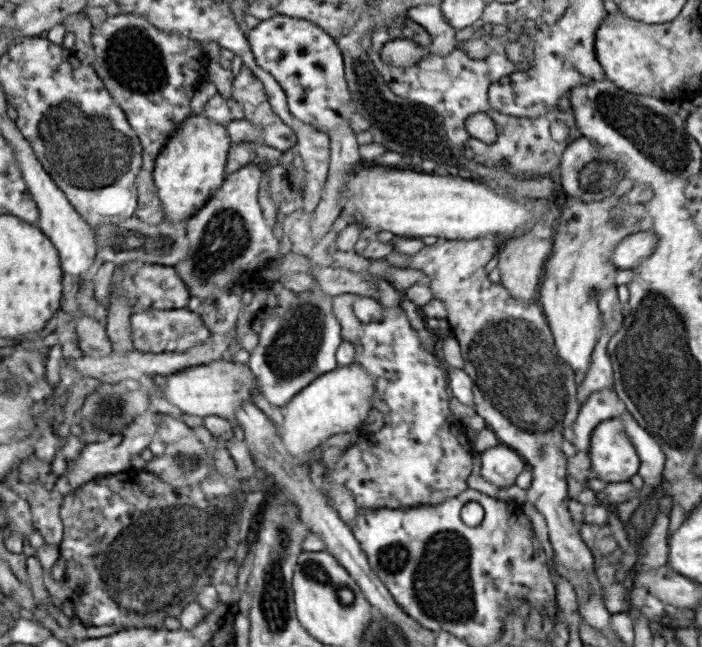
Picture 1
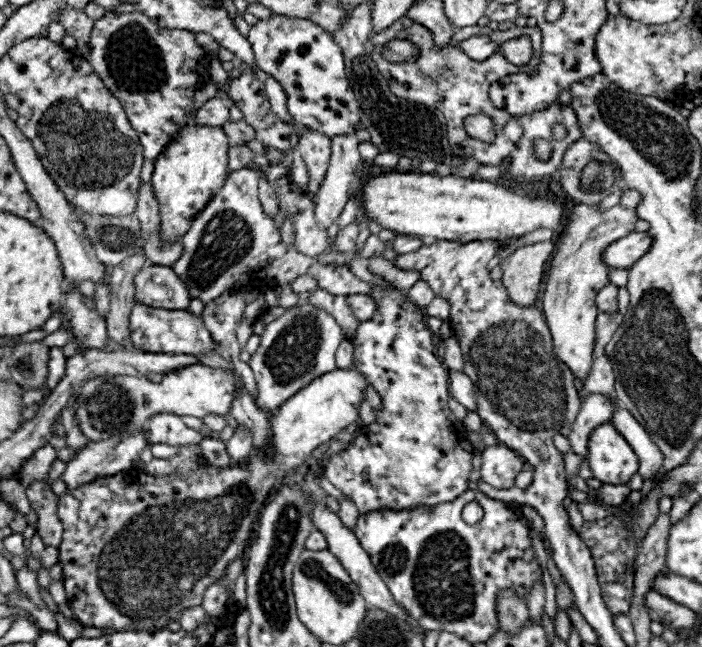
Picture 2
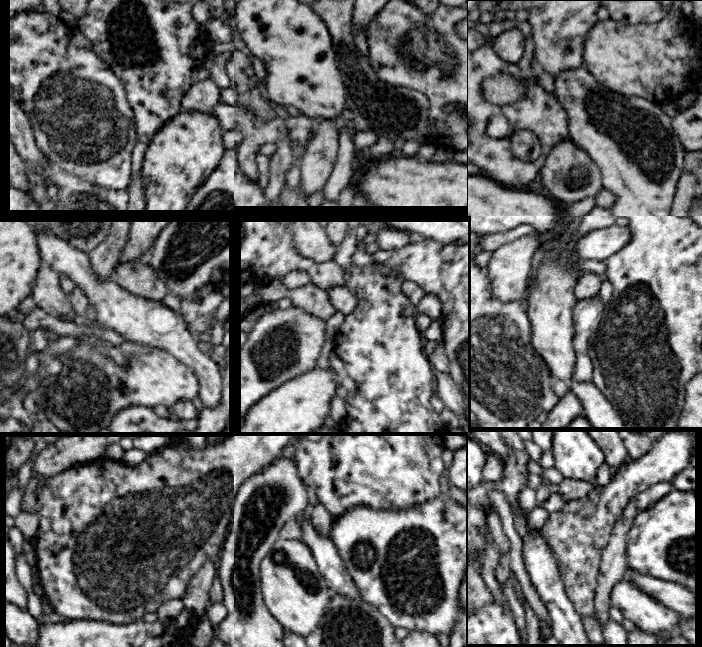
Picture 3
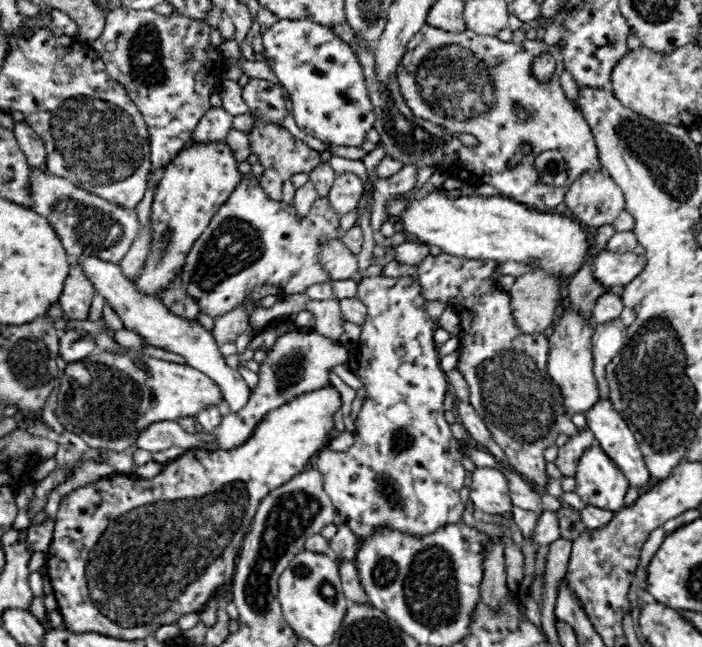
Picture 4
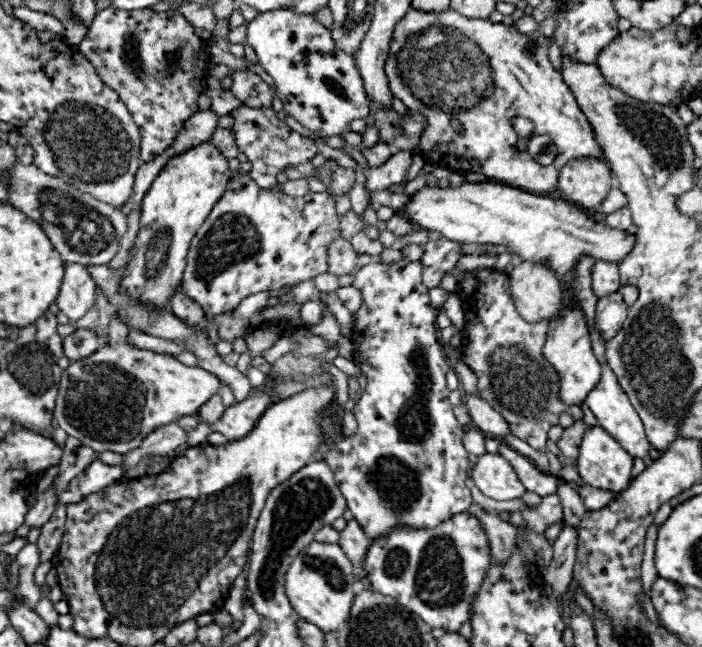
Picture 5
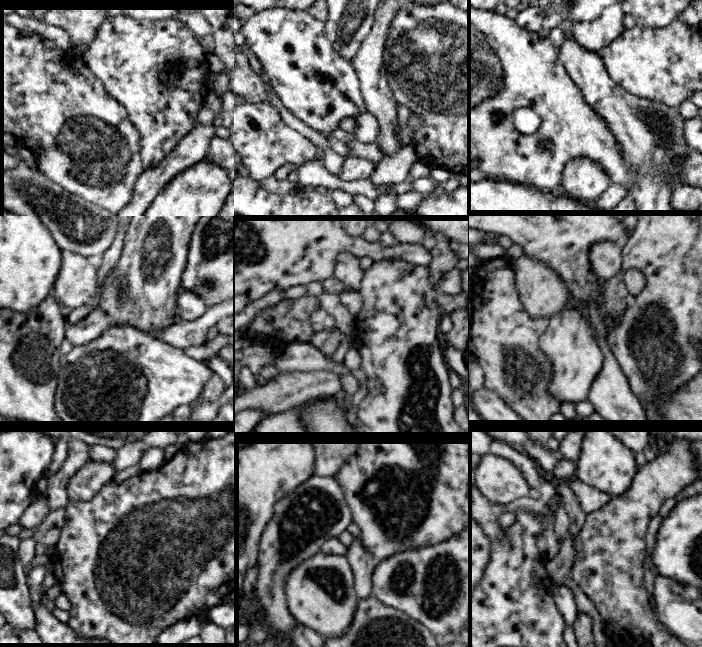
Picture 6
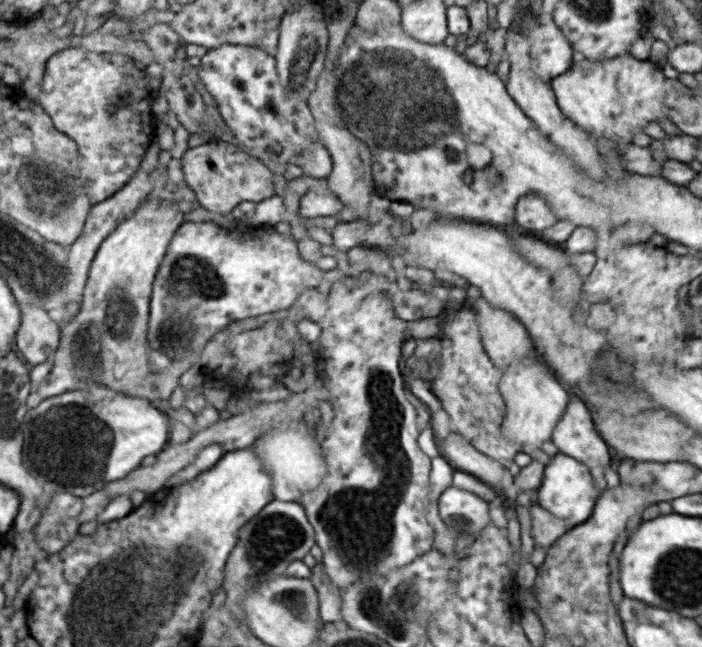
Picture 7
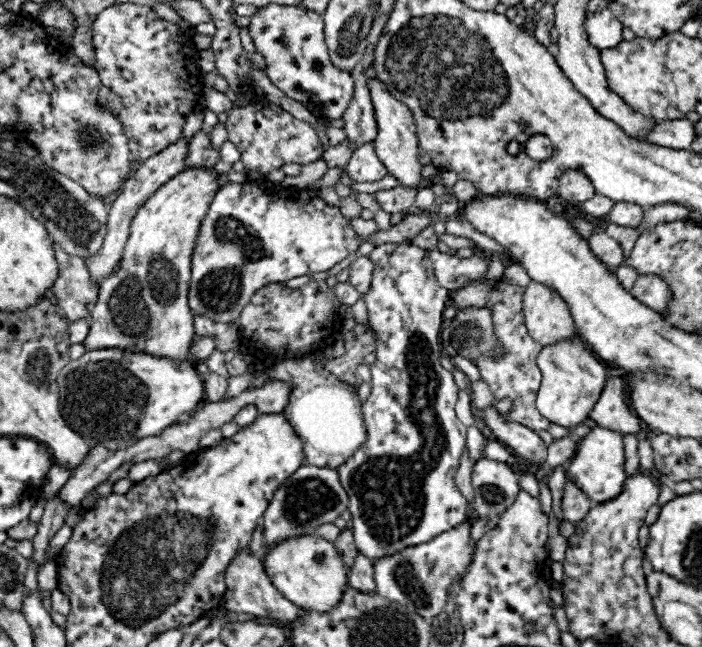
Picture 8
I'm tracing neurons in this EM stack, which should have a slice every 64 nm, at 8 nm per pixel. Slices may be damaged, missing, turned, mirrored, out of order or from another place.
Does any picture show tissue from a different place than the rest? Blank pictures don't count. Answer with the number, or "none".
none

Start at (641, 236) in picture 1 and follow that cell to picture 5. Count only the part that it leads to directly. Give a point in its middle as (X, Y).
(552, 233)

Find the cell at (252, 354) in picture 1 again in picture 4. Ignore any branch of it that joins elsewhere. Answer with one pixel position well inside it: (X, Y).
(298, 362)

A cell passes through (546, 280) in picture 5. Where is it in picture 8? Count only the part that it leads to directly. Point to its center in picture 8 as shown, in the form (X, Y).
(547, 317)

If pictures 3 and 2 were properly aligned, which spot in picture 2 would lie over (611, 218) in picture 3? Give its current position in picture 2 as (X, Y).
(627, 225)

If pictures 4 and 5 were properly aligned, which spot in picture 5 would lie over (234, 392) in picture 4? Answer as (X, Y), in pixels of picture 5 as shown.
(236, 388)

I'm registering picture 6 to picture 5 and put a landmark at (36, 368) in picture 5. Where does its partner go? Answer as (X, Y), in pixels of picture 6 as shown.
(35, 358)

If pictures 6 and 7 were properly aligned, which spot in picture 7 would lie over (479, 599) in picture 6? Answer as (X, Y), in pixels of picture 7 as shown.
(447, 630)

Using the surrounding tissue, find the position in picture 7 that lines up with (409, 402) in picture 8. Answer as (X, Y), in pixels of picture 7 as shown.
(373, 435)

